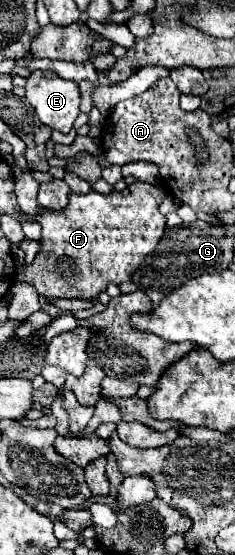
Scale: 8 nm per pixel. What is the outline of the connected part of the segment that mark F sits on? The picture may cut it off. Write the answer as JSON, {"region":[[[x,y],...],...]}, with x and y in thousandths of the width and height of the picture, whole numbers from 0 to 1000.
{"region":[[[128,310],[68,314],[68,353],[94,382],[153,393],[179,407],[179,450],[128,479],[102,479],[77,505],[136,512],[196,537],[357,537],[383,541],[451,523],[460,512],[545,508],[587,476],[681,436],[706,393],[672,371],[706,357],[698,342],[630,328],[562,328],[519,346],[468,350],[298,350],[272,378],[162,378],[166,330]]]}

